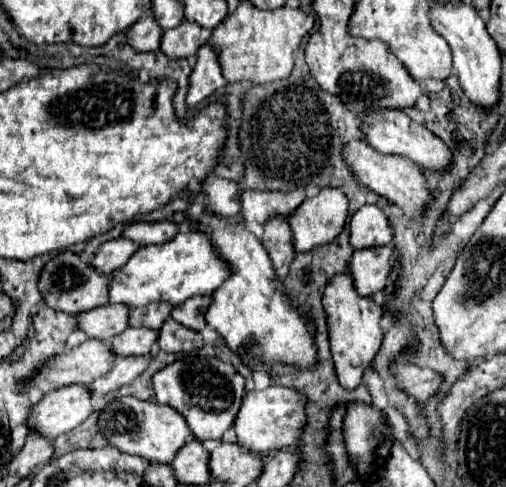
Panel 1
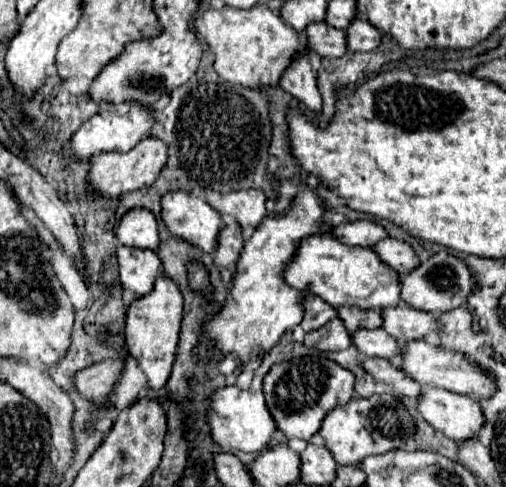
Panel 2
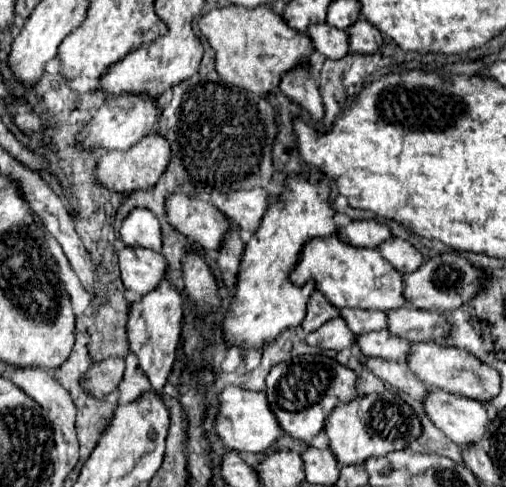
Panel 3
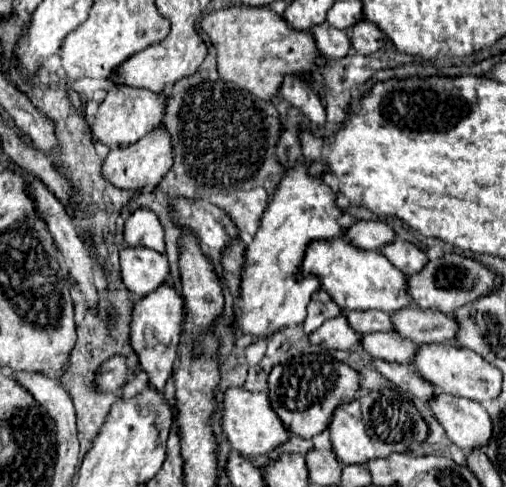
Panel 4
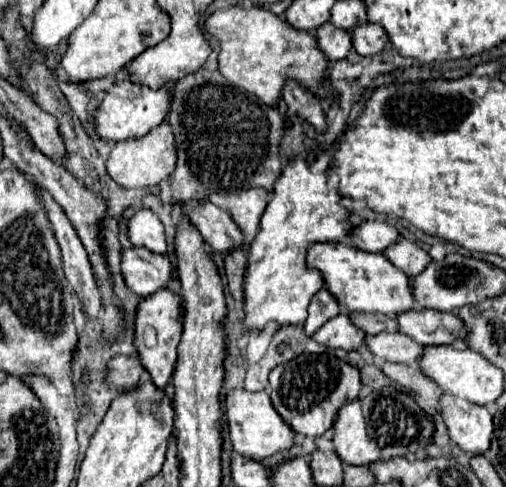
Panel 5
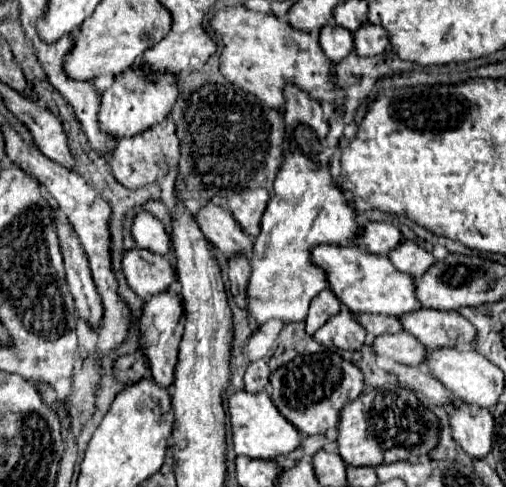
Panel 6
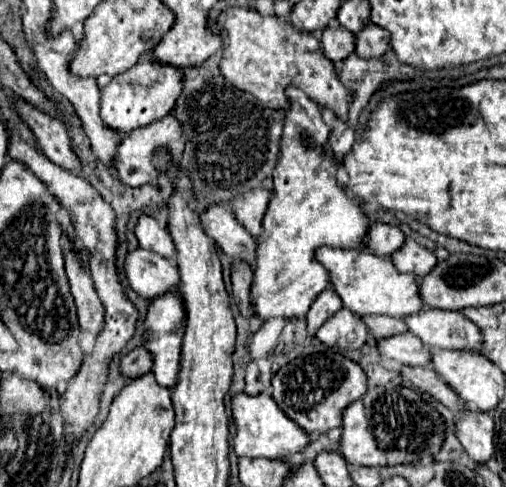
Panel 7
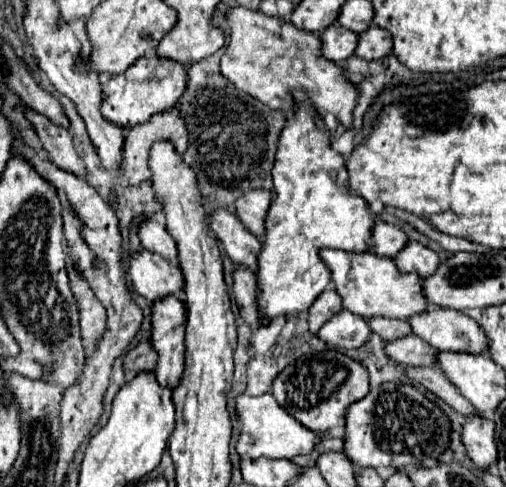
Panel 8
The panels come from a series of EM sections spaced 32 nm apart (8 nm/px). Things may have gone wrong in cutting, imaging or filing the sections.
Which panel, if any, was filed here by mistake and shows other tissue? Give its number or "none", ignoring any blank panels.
none

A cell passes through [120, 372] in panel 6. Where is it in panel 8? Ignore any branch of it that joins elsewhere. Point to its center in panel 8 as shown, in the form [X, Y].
[144, 358]

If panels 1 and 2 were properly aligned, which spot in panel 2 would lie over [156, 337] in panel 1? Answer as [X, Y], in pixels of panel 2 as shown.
[349, 337]

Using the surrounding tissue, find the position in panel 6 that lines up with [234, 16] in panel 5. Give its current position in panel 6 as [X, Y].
[234, 16]

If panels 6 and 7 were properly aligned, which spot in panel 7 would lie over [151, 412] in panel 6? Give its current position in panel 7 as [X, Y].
[151, 412]

